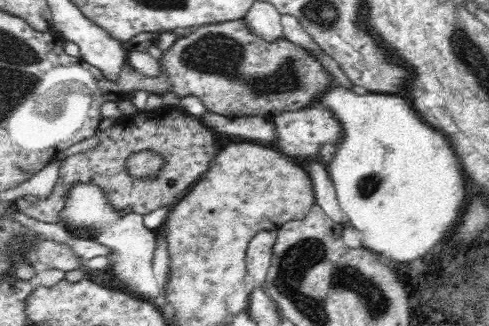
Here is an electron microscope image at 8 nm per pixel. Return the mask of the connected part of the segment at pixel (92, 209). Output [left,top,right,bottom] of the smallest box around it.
[57,181,159,301]

